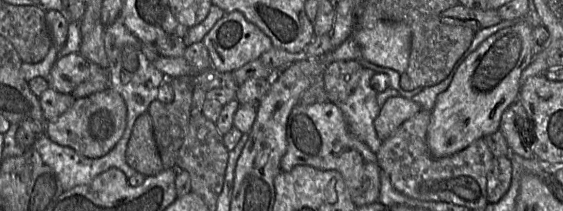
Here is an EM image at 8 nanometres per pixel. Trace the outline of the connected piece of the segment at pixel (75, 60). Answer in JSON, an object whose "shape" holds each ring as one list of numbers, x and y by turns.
{"shape":[[79,52,70,53,53,64,48,76,49,86,60,93,71,94,79,84,103,70]]}

